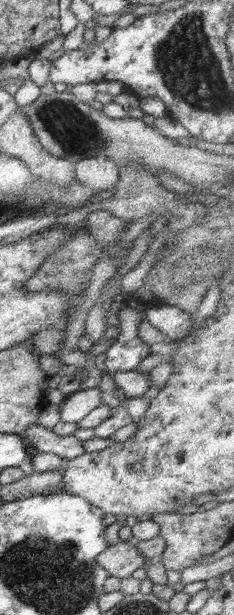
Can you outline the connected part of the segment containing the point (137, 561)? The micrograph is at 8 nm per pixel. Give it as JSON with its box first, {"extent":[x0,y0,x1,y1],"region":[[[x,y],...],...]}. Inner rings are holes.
{"extent":[97,541,147,579],"region":[[[127,541],[110,545],[97,556],[97,564],[105,568],[109,576],[119,579],[130,578],[136,570],[145,569],[147,562],[135,545]]]}

